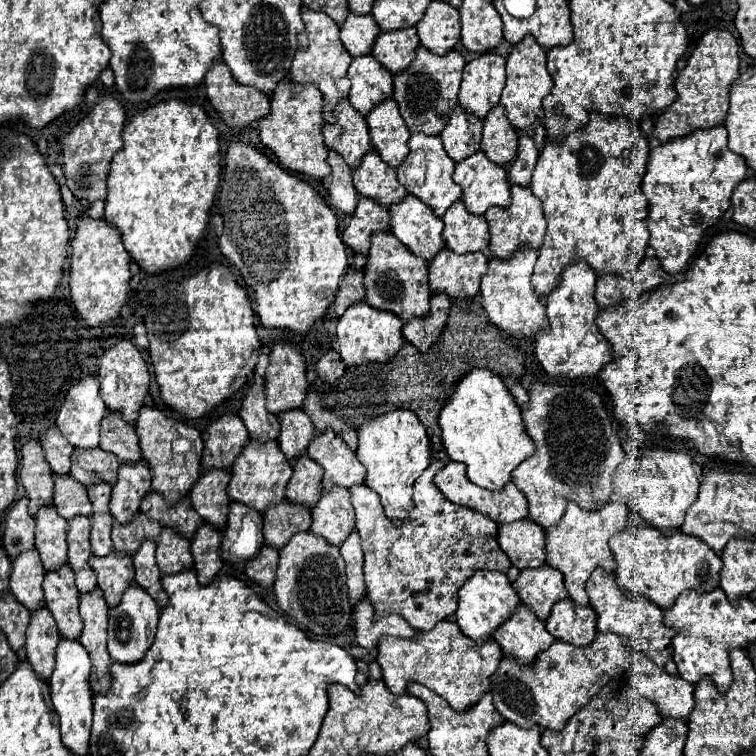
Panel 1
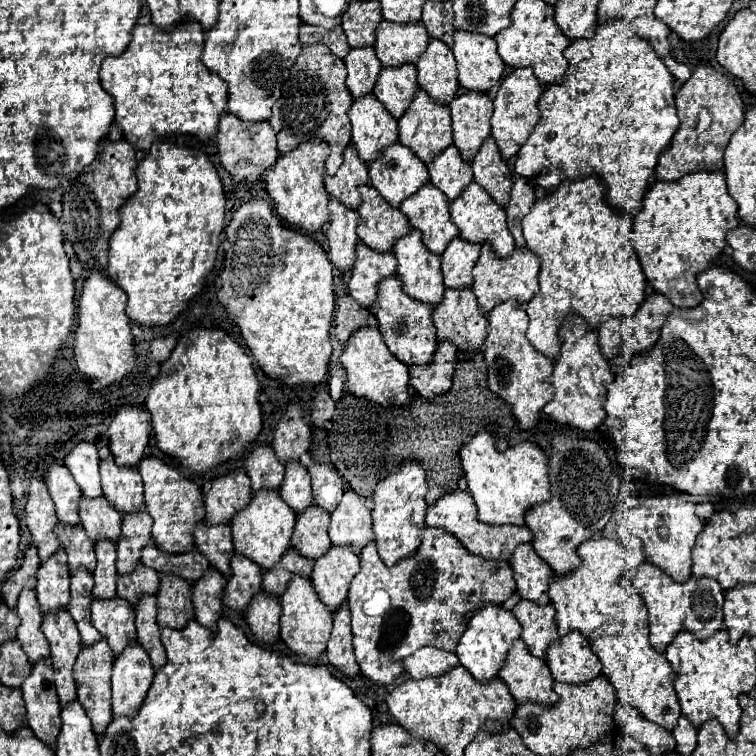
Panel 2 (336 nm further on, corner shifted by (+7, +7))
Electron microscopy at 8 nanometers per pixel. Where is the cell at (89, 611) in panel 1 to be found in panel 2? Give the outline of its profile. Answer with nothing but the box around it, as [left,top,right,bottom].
[74,638,112,736]

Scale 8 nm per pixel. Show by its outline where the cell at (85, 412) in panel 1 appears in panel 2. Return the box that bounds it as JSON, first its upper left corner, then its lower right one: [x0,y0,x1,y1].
[66,442,102,498]

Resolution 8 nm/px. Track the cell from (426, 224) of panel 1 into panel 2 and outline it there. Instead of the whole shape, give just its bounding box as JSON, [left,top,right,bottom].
[394,230,444,308]

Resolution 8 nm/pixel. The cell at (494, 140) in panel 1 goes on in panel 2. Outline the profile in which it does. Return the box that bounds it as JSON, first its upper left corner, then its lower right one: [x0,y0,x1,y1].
[472,138,514,208]

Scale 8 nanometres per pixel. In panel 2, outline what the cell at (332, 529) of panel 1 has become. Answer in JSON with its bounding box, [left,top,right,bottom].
[312,546,360,614]

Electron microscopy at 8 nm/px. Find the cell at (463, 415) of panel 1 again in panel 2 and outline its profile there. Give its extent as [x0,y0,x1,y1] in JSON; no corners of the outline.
[462,428,552,526]

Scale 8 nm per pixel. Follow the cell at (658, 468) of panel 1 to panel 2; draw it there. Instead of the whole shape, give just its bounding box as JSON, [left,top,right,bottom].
[618,494,704,582]

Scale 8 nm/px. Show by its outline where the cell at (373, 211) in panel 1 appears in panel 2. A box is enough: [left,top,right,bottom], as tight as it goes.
[348,244,396,310]

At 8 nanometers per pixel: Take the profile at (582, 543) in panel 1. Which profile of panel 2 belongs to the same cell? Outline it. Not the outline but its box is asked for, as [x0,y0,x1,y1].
[550,536,650,640]

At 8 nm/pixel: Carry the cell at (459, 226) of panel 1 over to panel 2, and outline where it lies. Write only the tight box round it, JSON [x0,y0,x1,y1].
[442,240,480,290]

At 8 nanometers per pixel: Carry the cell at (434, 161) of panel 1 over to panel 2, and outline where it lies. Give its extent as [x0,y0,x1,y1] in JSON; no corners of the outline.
[400,184,460,256]

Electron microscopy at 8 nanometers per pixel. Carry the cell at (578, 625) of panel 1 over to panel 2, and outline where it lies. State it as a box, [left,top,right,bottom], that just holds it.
[546,632,602,684]

